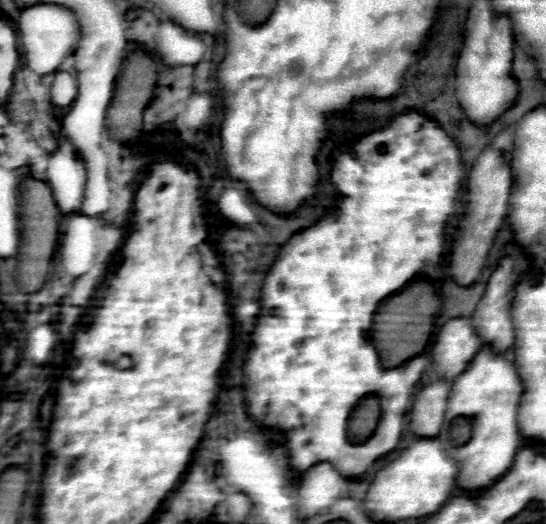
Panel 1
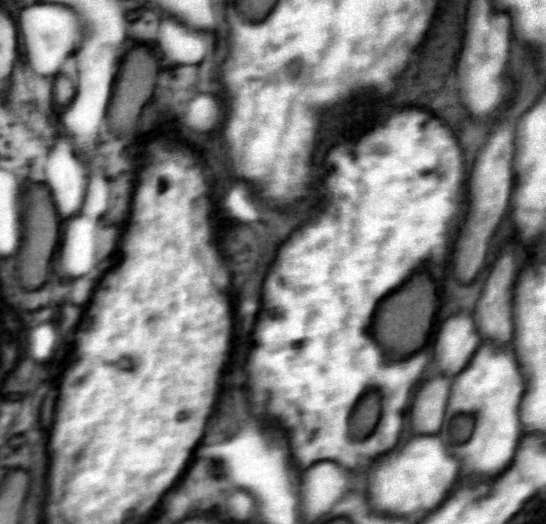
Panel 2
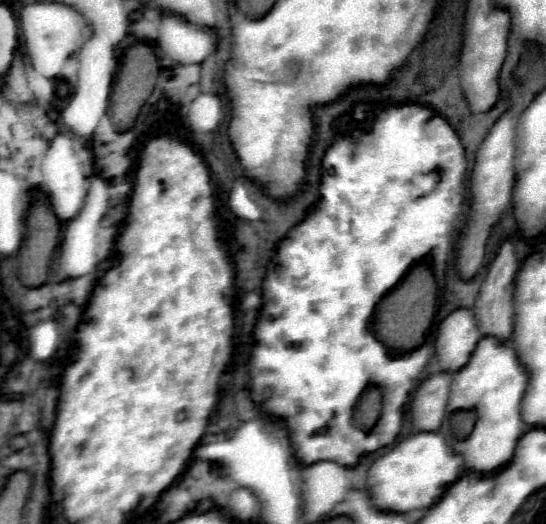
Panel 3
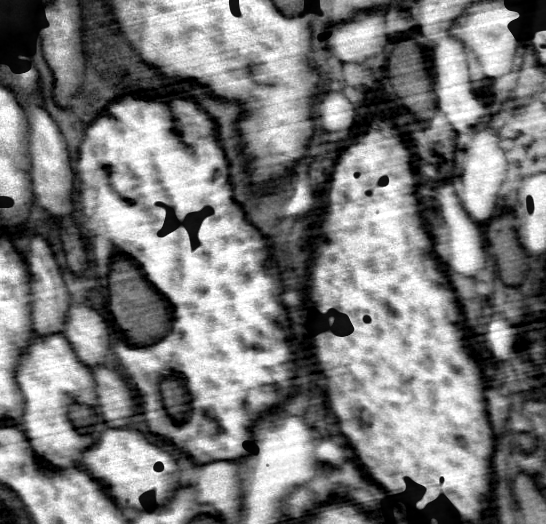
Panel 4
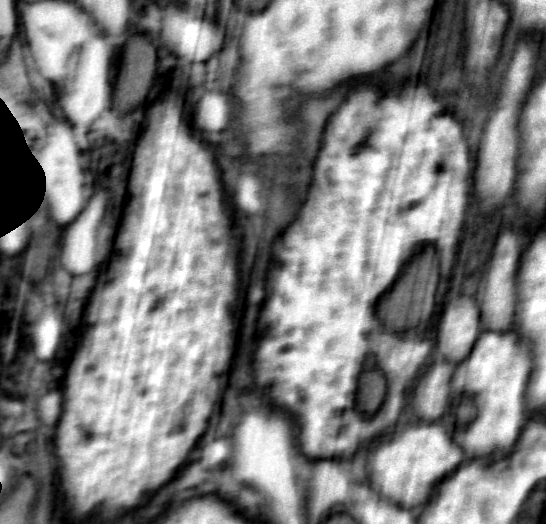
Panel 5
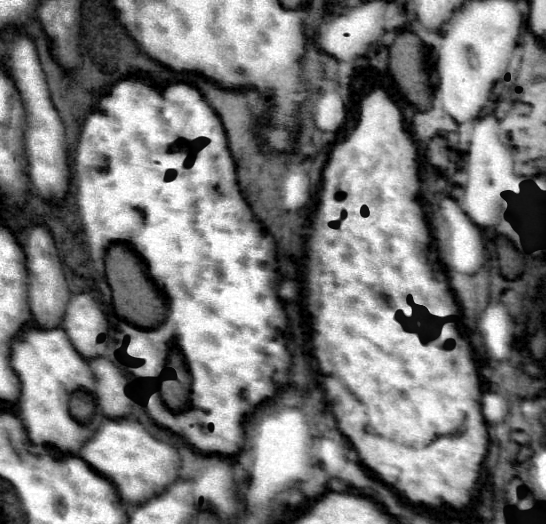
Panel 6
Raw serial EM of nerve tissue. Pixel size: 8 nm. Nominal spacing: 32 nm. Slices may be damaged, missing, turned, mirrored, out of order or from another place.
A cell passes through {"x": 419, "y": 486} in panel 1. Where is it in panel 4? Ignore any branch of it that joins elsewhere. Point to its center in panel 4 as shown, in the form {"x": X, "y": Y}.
{"x": 138, "y": 475}

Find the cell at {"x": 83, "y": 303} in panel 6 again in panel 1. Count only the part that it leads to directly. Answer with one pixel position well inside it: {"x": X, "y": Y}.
{"x": 453, "y": 351}

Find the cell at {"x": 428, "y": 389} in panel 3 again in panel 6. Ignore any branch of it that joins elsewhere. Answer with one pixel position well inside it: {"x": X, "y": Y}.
{"x": 113, "y": 395}

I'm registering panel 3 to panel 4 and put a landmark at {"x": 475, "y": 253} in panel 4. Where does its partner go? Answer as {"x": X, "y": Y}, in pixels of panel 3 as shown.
{"x": 70, "y": 253}

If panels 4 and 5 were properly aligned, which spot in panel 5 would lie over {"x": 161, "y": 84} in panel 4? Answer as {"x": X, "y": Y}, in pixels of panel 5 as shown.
{"x": 384, "y": 84}

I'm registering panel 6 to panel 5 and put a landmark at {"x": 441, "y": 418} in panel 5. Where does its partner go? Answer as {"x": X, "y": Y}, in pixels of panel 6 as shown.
{"x": 104, "y": 418}

